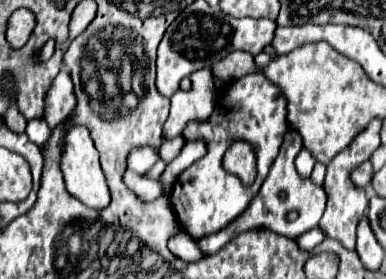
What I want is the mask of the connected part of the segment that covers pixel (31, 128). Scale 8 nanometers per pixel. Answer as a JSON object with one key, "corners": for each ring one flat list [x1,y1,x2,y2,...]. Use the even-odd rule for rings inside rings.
{"corners":[[34,118,34,120,30,120,28,126,26,126,26,134,28,134,28,138,30,138,34,144,42,146,42,144,48,140,48,136,50,136,50,128,48,128,48,124,44,122,44,118]]}

